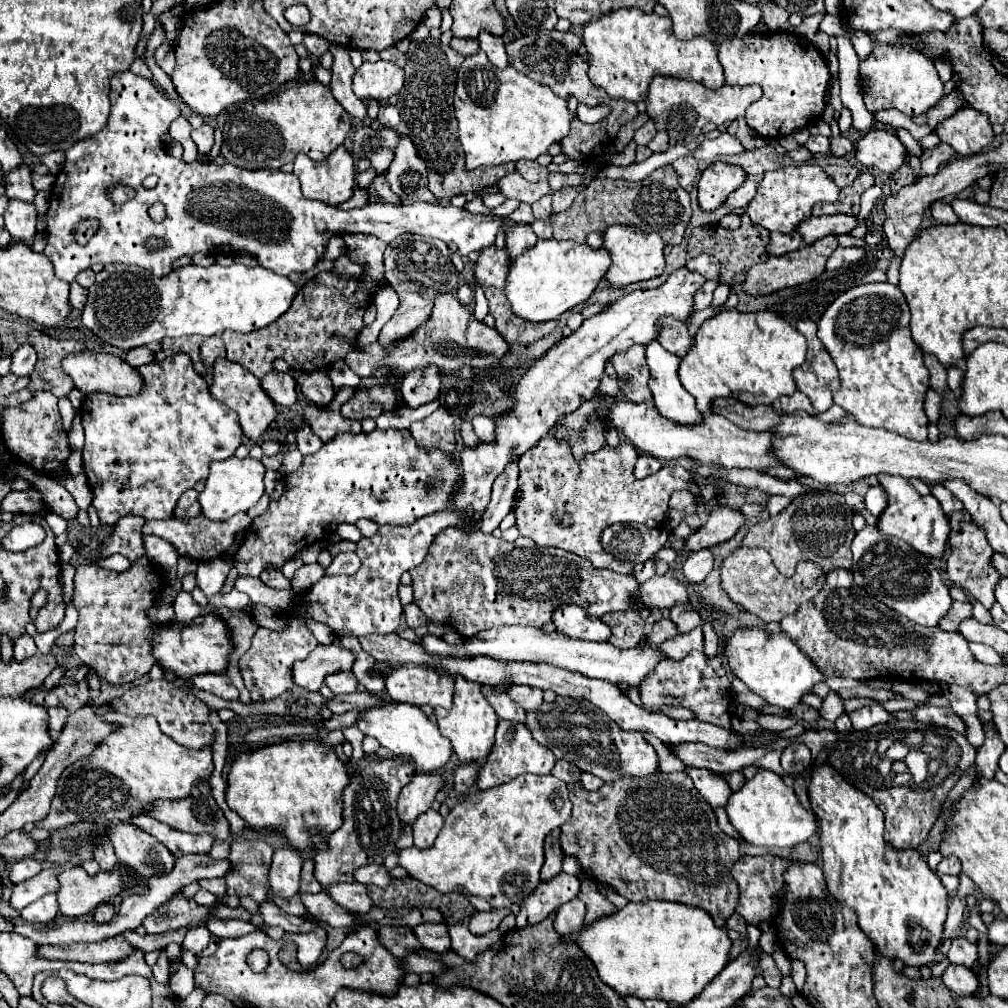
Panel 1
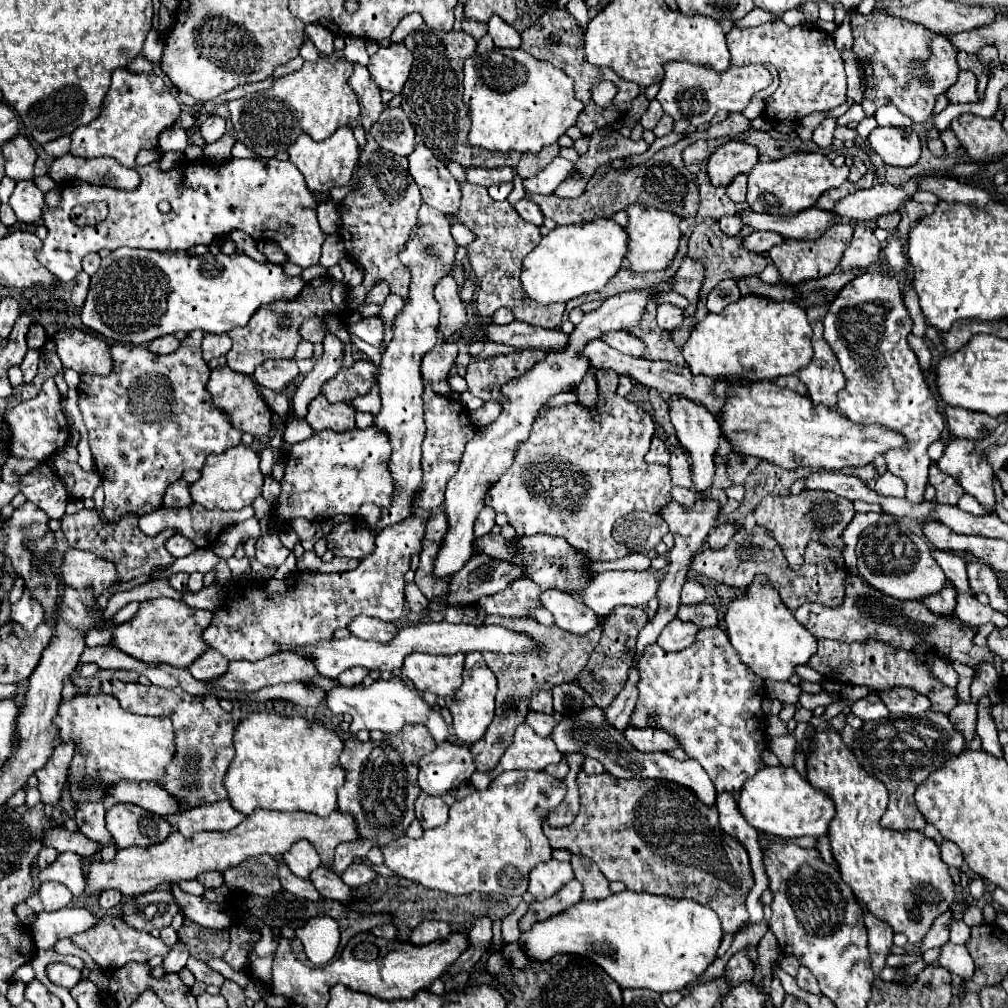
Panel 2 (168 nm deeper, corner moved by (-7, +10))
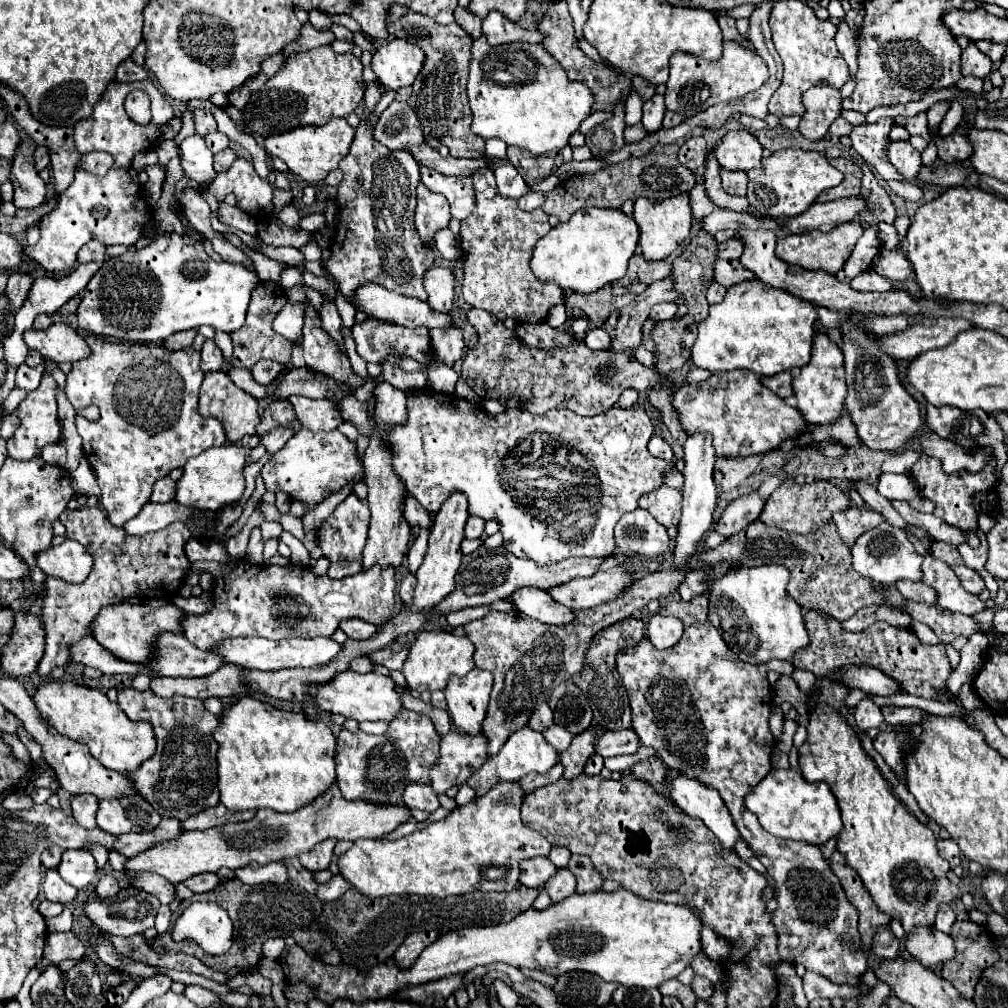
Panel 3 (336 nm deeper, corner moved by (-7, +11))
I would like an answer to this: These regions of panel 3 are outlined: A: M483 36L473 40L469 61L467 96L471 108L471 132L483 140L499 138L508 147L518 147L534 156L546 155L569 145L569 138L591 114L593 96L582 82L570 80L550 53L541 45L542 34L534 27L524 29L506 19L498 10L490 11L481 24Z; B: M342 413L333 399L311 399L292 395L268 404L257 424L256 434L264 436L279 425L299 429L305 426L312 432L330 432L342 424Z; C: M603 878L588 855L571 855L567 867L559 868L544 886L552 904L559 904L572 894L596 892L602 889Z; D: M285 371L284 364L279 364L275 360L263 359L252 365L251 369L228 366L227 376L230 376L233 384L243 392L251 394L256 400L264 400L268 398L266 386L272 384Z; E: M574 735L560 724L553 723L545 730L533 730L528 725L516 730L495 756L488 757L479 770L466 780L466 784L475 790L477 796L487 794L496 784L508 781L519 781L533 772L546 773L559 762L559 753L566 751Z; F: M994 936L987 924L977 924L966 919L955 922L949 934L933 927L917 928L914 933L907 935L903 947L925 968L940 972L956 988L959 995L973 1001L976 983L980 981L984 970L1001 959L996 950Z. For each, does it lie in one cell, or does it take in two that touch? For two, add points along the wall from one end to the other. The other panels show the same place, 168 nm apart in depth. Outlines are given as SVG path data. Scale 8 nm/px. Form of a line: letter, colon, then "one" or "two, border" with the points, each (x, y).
A: two, border (483, 36), (491, 46), (511, 41), (540, 43)
B: two, border (288, 399), (294, 411), (294, 416), (301, 425)
C: two, border (567, 866), (567, 869), (576, 880), (576, 892)
D: two, border (251, 369), (250, 375), (265, 386)
E: two, border (541, 731), (543, 737), (558, 753)
F: two, border (949, 933), (954, 943), (954, 956), (940, 967), (940, 971)

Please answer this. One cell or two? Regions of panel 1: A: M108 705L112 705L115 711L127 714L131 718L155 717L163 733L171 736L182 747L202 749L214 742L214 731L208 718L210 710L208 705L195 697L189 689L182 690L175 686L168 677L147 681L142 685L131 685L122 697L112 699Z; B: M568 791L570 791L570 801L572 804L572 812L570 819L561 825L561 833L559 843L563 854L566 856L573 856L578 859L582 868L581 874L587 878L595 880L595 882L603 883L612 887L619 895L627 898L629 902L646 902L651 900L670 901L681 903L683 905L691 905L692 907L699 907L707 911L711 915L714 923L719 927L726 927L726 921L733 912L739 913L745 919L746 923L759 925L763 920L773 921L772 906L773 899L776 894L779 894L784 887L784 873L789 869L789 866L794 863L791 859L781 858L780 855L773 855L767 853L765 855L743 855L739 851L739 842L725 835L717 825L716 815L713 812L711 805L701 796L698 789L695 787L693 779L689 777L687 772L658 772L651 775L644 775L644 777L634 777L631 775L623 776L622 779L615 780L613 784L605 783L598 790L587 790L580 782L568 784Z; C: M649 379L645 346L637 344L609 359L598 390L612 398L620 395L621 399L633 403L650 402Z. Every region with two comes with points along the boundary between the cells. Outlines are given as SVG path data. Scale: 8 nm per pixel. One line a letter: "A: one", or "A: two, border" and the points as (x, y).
A: one
B: two, border (740, 855), (730, 869), (731, 878), (737, 884), (738, 889), (736, 911)
C: two, border (608, 364), (610, 363), (617, 373), (619, 394)

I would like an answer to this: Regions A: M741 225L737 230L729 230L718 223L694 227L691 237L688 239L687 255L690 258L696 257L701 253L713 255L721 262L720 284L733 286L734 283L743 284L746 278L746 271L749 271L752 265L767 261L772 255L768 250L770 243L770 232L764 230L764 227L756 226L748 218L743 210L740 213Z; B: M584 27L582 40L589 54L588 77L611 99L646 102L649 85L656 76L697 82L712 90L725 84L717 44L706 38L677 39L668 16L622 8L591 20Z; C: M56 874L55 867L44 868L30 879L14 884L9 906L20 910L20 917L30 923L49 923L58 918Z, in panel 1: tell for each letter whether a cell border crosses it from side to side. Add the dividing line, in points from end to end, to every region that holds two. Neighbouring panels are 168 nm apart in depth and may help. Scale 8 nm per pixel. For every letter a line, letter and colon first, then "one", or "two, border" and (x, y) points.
A: one
B: one
C: two, border (55, 892), (46, 892), (20, 910)

